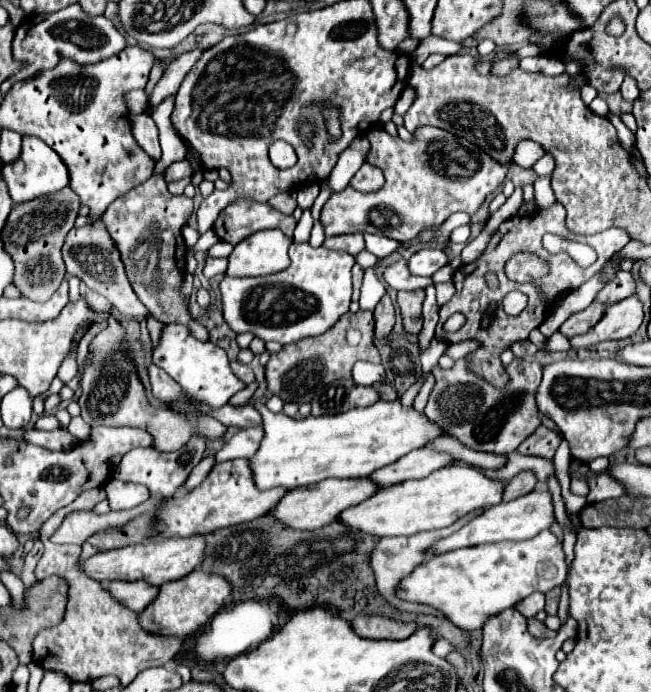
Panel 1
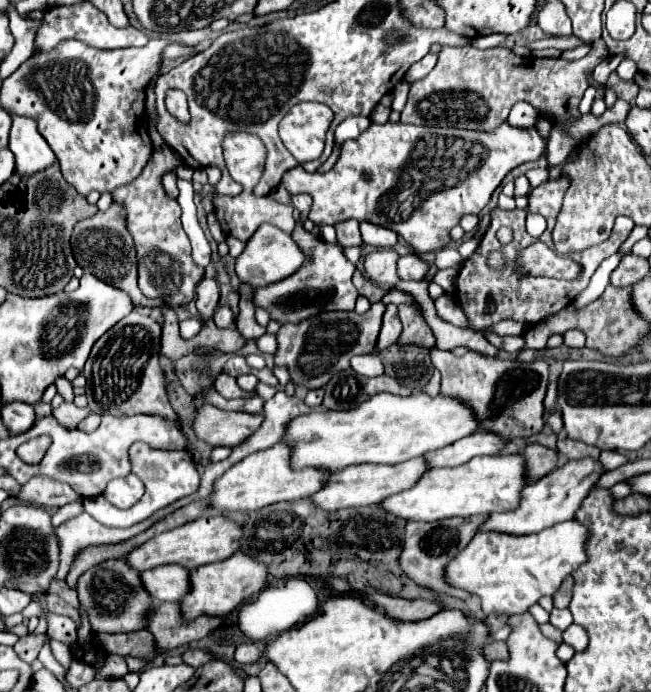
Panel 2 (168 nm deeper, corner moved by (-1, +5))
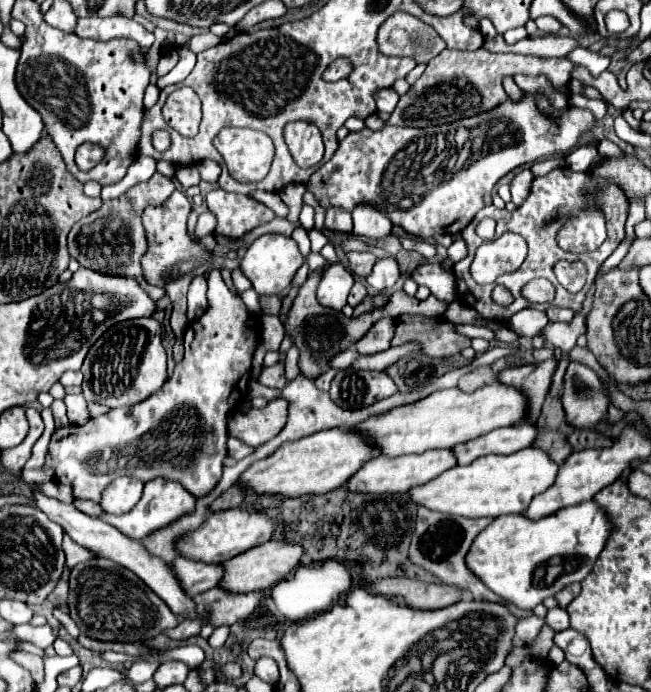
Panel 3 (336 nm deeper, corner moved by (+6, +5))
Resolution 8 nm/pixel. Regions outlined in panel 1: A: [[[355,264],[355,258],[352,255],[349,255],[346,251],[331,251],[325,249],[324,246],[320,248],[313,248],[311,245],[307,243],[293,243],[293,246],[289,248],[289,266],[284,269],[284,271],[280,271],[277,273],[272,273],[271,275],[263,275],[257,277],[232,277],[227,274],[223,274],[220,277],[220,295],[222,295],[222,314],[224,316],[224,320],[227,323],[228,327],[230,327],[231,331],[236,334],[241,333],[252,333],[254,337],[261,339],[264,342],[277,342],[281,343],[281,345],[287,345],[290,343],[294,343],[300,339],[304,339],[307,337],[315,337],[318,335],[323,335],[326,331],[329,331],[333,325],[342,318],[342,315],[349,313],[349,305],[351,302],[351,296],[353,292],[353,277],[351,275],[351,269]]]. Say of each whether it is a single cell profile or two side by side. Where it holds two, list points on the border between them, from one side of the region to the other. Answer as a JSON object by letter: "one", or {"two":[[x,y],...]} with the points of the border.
{"A":"one"}

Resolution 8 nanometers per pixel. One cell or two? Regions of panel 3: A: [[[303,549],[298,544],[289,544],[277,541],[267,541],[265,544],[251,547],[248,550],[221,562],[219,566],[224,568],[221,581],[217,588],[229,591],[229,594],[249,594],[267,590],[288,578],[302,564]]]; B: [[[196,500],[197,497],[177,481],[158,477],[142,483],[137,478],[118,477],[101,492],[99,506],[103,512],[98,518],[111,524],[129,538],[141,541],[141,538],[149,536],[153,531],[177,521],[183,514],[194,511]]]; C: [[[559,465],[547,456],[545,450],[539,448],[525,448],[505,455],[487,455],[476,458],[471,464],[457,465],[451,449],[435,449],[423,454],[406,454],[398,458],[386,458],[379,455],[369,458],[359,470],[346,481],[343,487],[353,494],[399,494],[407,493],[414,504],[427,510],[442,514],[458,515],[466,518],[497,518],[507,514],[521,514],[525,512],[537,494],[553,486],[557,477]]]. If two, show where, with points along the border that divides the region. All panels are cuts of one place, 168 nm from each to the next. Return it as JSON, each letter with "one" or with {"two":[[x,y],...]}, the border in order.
{"A":"one","B":{"two":[[144,483],[139,499],[127,511],[119,514],[103,512]]},"C":{"two":[[456,465],[428,481],[412,487],[407,493]]}}

